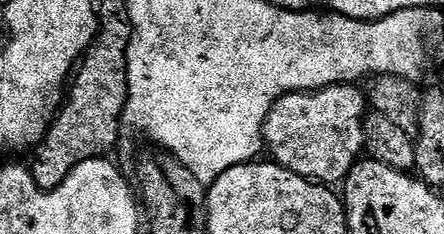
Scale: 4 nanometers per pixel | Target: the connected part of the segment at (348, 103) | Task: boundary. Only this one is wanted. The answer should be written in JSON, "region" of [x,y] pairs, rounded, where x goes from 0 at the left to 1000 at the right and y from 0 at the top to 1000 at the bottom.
{"region":[[[797,355],[752,359],[739,376],[727,376],[718,393],[649,393],[633,415],[628,432],[606,470],[601,517],[592,547],[592,611],[599,645],[610,645],[608,679],[635,709],[649,718],[660,744],[678,744],[689,769],[707,769],[716,782],[739,795],[755,795],[755,782],[779,774],[782,752],[791,739],[793,718],[800,714],[804,688],[820,662],[820,585],[818,585],[818,526],[820,509],[831,479],[831,427],[815,393],[809,397],[806,372]]]}

